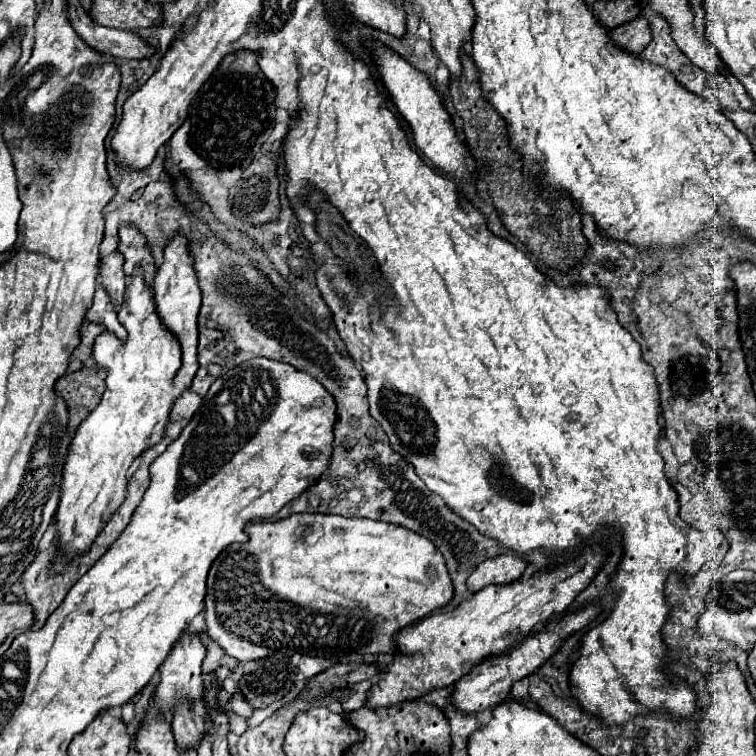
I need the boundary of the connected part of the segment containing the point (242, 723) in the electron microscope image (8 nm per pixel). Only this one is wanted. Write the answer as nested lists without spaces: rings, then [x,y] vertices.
[[[231,713],[229,717],[229,730],[236,735],[242,735],[248,728],[247,720],[237,714]]]

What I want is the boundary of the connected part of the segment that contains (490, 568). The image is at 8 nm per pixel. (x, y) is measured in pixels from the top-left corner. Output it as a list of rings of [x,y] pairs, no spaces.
[[[501,554],[501,556],[481,562],[475,568],[475,572],[467,578],[467,586],[469,586],[469,590],[477,592],[489,584],[507,584],[507,582],[521,578],[525,568],[527,568],[527,564],[523,558],[511,556],[511,554]]]

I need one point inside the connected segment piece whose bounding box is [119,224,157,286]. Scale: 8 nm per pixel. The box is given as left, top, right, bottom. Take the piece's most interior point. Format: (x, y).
(132, 245)

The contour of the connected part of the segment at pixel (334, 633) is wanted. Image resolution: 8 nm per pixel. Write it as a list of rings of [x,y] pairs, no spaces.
[[[293,514],[277,522],[245,526],[249,542],[227,546],[211,564],[205,594],[207,634],[237,662],[269,654],[395,654],[395,634],[453,600],[443,554],[431,540],[397,524],[343,518],[337,514]]]

